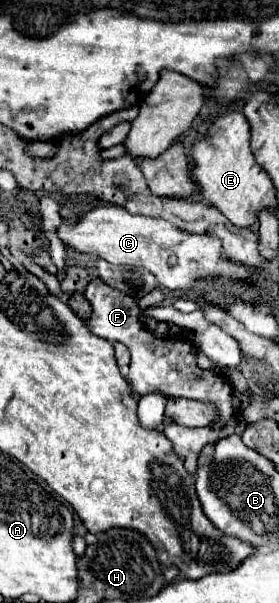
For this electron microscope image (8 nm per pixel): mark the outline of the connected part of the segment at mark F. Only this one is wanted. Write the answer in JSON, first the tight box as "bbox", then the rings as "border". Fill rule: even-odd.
{"bbox":[85,278,233,430],"border":[[[93,278],[87,284],[85,298],[93,306],[93,314],[87,322],[87,328],[105,340],[121,342],[129,348],[129,352],[131,352],[129,380],[131,380],[131,386],[137,392],[137,396],[159,392],[165,396],[179,396],[179,398],[195,398],[195,400],[213,402],[217,406],[217,412],[221,418],[221,422],[215,424],[213,430],[219,430],[227,424],[227,420],[233,416],[231,402],[227,402],[227,396],[217,396],[217,388],[227,392],[231,388],[231,384],[223,376],[215,376],[209,370],[201,370],[197,366],[197,348],[191,342],[179,338],[179,336],[167,336],[163,340],[155,338],[139,322],[139,312],[141,312],[139,302],[135,298],[121,294],[119,290],[107,286],[101,278]]]}

